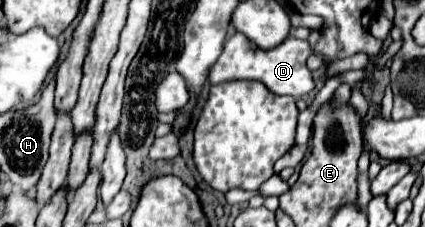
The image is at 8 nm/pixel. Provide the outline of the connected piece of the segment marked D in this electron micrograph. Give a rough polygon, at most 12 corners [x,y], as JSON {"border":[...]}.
{"border":[[288,37],[265,51],[227,39],[209,81],[257,79],[275,95],[315,89],[311,45]]}

